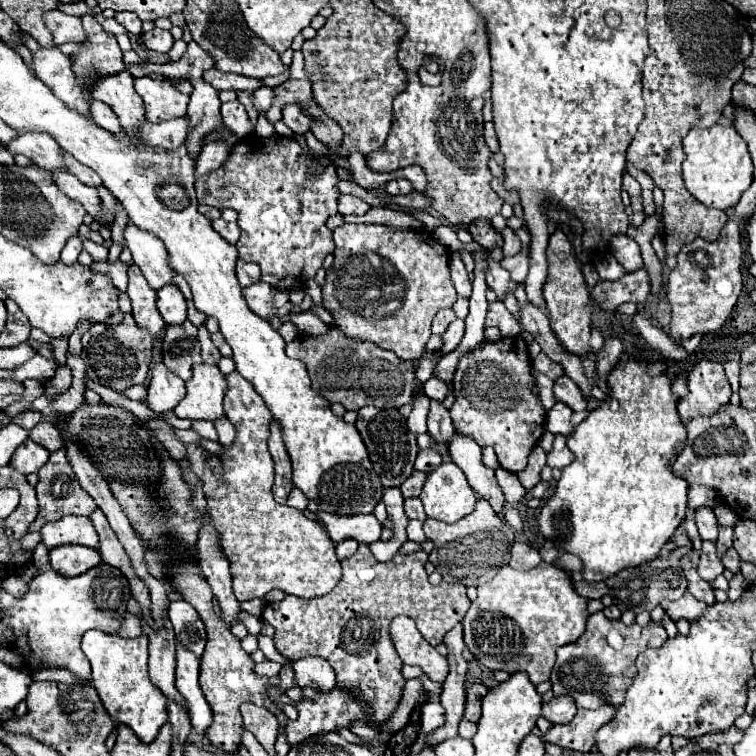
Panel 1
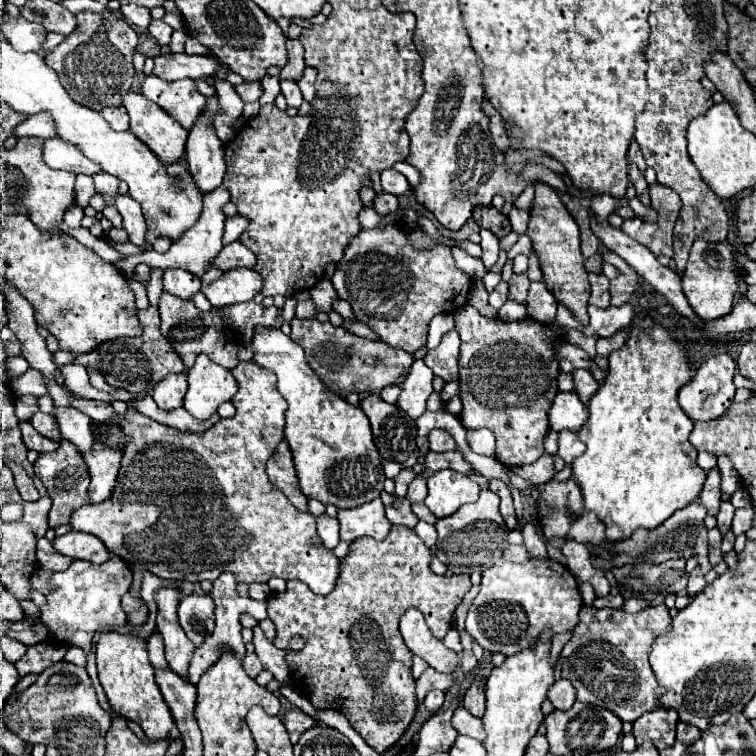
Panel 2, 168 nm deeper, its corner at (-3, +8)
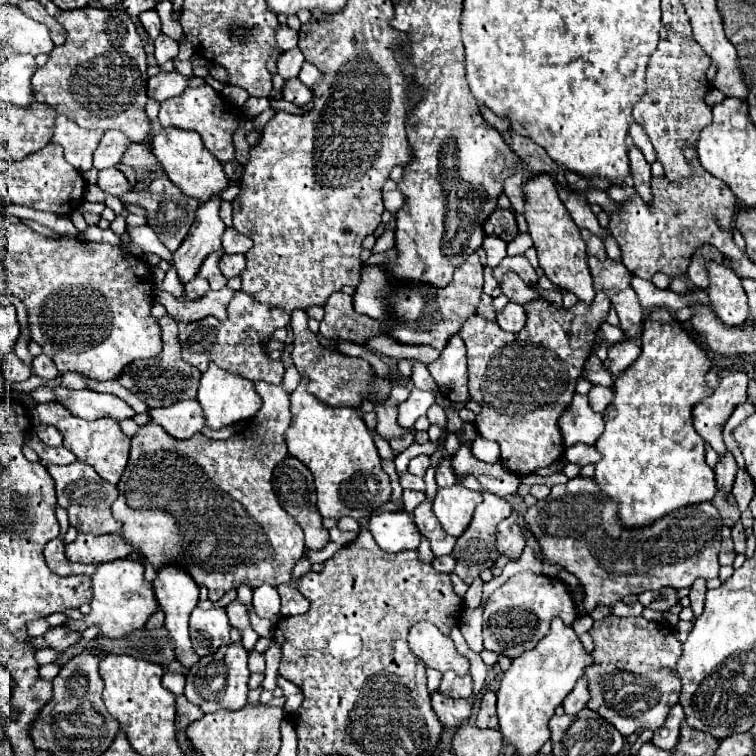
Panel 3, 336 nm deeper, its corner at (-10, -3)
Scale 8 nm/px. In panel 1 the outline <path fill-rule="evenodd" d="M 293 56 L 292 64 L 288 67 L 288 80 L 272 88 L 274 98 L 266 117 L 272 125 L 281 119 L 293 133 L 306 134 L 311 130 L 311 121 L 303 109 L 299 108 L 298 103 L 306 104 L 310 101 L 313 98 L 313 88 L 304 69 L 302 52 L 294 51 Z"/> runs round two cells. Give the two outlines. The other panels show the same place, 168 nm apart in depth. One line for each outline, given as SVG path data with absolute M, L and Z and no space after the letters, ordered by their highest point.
M294 51L292 64L289 65L290 76L288 80L279 86L272 88L274 98L272 107L266 112L267 120L272 125L278 122L282 115L282 109L288 103L302 103L313 98L313 88L304 69L303 54L301 51Z
M288 103L283 106L282 109L283 118L286 126L298 134L306 134L311 130L311 121L303 109L300 109L298 103Z

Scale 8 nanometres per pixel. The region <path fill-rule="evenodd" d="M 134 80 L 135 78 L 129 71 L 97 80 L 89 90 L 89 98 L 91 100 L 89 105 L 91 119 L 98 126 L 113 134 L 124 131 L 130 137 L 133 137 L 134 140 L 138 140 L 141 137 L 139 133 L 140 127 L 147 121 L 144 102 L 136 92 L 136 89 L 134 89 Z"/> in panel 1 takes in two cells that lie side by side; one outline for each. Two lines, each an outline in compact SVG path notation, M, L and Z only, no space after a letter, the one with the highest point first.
M129 71L97 80L90 87L90 100L96 99L110 107L121 124L122 131L140 139L140 127L146 123L145 106L134 89L135 78Z
M96 99L91 100L89 105L92 116L91 119L98 124L98 126L113 134L118 134L122 131L121 124L119 124L118 118L114 112L111 111L110 107L107 107L106 104Z

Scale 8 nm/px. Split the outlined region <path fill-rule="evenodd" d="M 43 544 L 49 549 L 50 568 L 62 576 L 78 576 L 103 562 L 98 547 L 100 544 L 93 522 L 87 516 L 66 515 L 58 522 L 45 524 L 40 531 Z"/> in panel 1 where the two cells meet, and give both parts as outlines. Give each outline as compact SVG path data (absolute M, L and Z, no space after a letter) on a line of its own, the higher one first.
M66 515L58 522L45 524L39 532L48 549L74 544L98 549L100 544L93 522L87 516Z
M61 545L49 549L50 568L62 576L78 576L103 562L97 549L82 545Z

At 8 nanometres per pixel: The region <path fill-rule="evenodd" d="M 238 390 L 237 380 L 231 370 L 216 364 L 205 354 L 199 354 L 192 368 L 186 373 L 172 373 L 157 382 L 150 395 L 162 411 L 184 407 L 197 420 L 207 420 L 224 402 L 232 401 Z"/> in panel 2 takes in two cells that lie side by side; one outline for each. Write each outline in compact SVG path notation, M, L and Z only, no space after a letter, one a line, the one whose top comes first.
M199 354L192 368L186 371L188 389L183 407L197 420L207 420L224 402L232 401L238 390L231 370Z
M172 373L157 382L150 395L162 411L172 411L183 407L183 400L188 389L187 373Z

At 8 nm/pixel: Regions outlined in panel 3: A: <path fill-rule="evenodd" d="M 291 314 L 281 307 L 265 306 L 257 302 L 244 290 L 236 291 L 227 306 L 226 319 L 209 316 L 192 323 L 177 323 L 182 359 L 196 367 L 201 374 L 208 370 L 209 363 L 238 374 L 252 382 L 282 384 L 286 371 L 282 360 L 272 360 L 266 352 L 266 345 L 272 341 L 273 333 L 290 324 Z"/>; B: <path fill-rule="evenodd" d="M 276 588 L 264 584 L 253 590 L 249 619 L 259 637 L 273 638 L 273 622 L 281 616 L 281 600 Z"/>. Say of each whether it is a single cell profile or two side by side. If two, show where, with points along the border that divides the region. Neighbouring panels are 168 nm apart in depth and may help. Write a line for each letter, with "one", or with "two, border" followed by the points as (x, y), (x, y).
A: one
B: two, border (253, 605), (254, 610), (260, 616), (272, 622)

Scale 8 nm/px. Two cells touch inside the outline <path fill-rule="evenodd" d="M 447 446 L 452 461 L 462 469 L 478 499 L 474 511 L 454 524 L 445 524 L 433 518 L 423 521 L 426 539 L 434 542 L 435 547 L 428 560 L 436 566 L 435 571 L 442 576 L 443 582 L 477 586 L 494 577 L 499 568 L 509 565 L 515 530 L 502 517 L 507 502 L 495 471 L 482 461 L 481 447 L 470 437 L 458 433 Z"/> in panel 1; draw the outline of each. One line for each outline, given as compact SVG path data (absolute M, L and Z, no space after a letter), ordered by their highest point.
M458 433L454 434L447 446L452 461L462 469L474 492L490 503L495 514L502 516L507 502L495 471L482 461L481 447L470 437Z
M478 497L474 511L463 516L454 524L427 518L423 521L426 539L434 542L434 550L429 561L436 566L435 571L442 576L443 582L460 583L464 586L477 586L494 577L499 568L509 565L511 548L515 543L515 530L502 516L495 514L484 498Z

